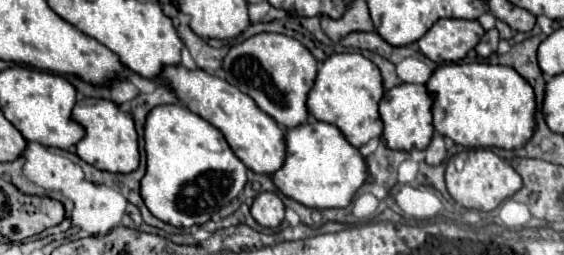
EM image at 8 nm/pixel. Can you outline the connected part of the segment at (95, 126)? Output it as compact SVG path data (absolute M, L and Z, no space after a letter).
M82 98L80 102L76 102L72 110L72 120L86 130L84 138L76 144L76 154L84 162L96 166L98 170L120 172L120 174L128 174L138 168L140 162L138 134L134 130L134 120L130 112L120 112L118 106L112 104L110 100Z

